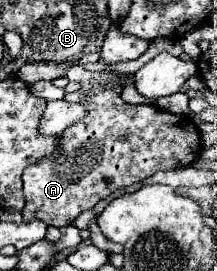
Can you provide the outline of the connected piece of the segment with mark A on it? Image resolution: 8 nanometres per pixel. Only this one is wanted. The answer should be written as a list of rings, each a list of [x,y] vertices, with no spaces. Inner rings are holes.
[[[91,72],[91,78],[81,78],[79,84],[81,92],[91,92],[81,100],[87,106],[87,114],[59,136],[55,154],[31,164],[23,172],[23,192],[27,198],[21,212],[23,222],[43,220],[49,226],[67,226],[115,190],[143,182],[159,170],[185,168],[201,154],[201,132],[191,116],[171,114],[149,104],[127,104],[121,100],[121,94],[103,88],[111,84],[125,86],[121,74]]]

